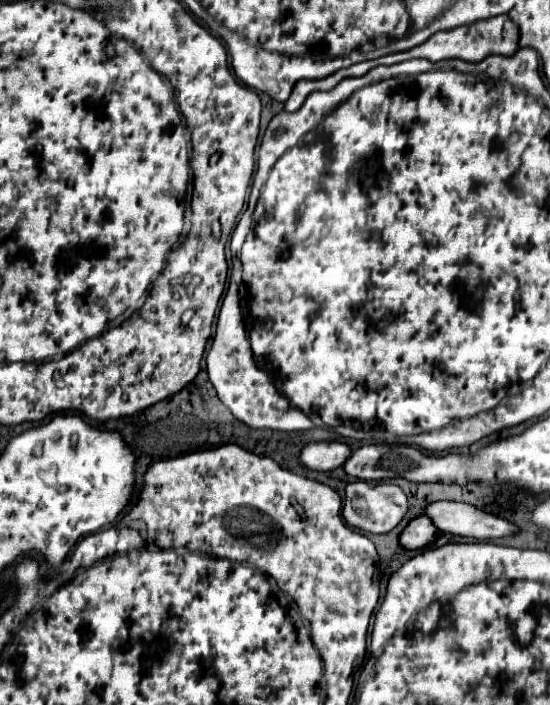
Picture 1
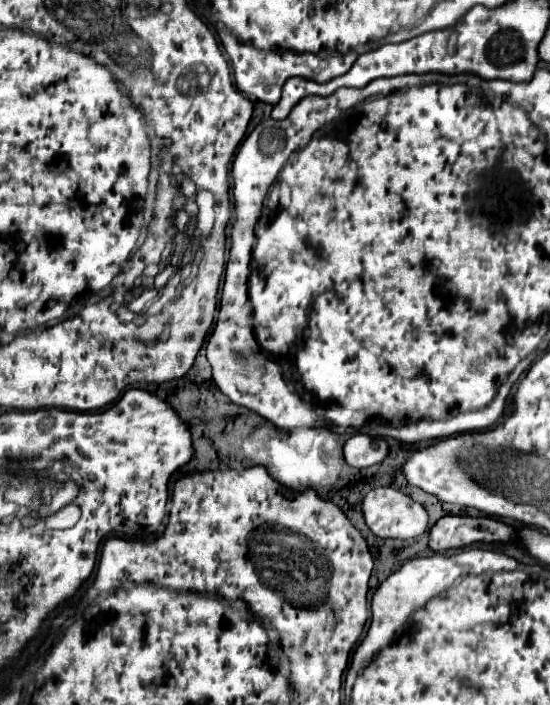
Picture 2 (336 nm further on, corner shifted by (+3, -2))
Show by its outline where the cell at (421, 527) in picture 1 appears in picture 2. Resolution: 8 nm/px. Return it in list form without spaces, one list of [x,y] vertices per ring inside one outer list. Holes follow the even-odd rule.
[[[442,517],[438,519],[428,535],[428,547],[432,551],[466,547],[472,543],[512,541],[514,527],[494,521],[490,517]]]

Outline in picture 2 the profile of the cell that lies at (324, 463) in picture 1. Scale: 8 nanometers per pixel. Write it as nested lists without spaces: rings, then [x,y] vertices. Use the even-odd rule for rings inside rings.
[[[354,435],[344,445],[344,459],[350,467],[364,469],[380,463],[388,455],[388,445],[382,437]]]

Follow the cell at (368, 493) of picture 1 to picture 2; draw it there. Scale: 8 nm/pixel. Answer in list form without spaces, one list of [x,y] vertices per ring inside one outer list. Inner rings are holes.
[[[378,487],[366,493],[366,497],[362,499],[362,513],[370,531],[382,539],[412,539],[422,535],[428,527],[428,513],[424,511],[424,507],[392,487]]]

